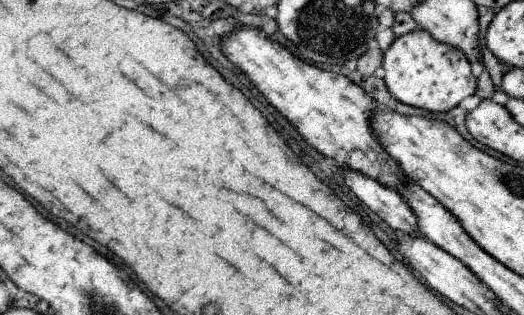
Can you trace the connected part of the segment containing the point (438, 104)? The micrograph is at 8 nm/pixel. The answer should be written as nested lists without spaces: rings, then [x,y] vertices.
[[[416,28],[396,40],[383,52],[384,82],[398,102],[419,108],[423,113],[450,112],[477,90],[477,79],[472,74],[471,62],[462,50],[438,42],[427,30]]]

